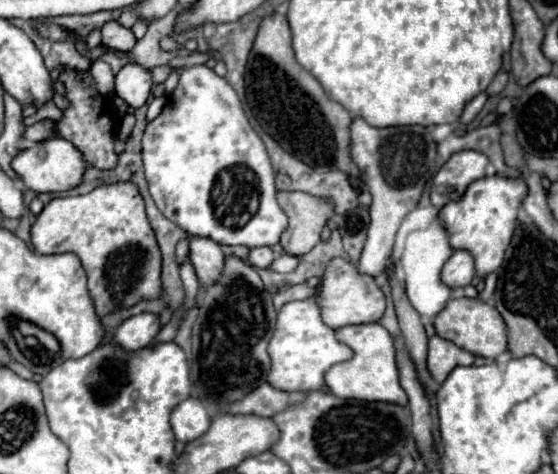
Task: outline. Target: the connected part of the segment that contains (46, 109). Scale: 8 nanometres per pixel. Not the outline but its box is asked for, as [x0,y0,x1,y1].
[23,101,62,126]

